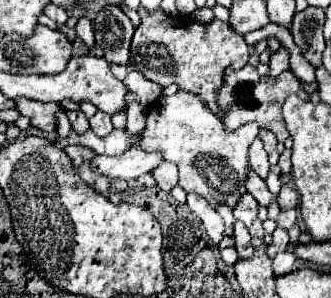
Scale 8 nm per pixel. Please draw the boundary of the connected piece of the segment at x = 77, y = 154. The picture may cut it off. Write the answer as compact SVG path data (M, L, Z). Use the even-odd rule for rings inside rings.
M66 145L64 151L70 155L72 165L74 165L76 169L78 169L82 163L90 163L90 161L96 157L96 153L90 153L90 149L86 149L86 147L82 147L82 145Z

